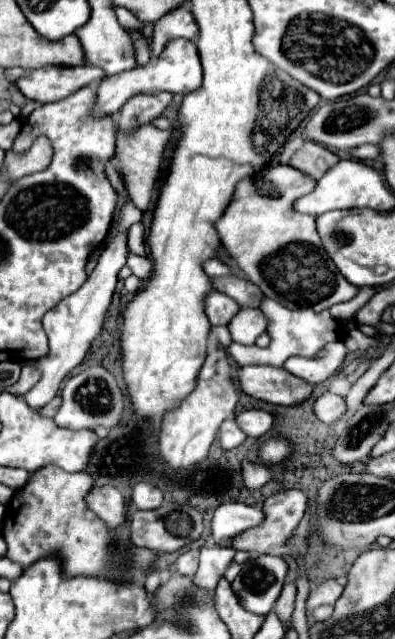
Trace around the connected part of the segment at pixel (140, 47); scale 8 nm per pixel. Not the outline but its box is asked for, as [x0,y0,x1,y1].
[127,30,151,64]

